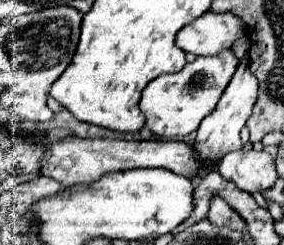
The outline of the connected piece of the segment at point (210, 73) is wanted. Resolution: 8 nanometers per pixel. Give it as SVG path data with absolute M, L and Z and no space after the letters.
M223 50L217 56L199 56L195 58L195 62L185 64L181 72L177 74L167 74L167 76L159 76L155 78L151 84L147 84L147 88L143 90L143 98L141 98L141 112L147 116L147 128L165 138L171 140L175 136L187 136L191 132L195 132L201 124L201 120L205 116L209 116L223 90L227 88L227 84L231 82L235 70L237 70L239 60L233 56L231 50Z

